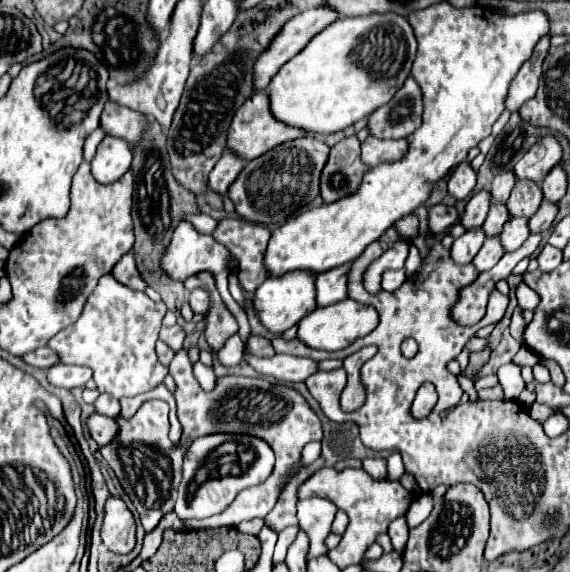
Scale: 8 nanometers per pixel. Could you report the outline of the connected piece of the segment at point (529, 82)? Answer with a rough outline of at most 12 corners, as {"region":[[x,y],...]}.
{"region":[[541,38],[511,82],[505,108],[517,112],[535,96],[549,38]]}

